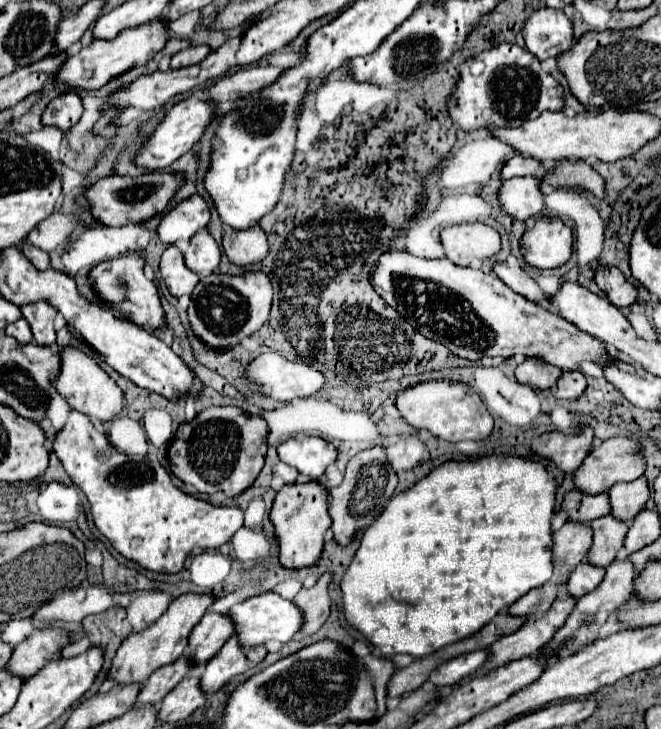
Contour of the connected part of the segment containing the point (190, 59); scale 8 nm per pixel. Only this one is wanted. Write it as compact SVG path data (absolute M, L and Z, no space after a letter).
M198 45L198 47L182 49L180 53L176 53L176 55L172 57L170 67L172 67L172 69L180 69L180 67L196 65L196 63L200 63L208 53L210 53L210 47L208 47L208 45Z

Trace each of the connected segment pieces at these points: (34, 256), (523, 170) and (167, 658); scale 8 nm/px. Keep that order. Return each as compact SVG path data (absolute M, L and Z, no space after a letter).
M24 245L24 247L22 247L22 253L28 257L28 261L30 261L30 263L32 263L36 269L40 269L40 271L46 271L46 269L50 267L48 253L44 253L44 251L36 249L34 245Z
M514 155L502 169L502 179L512 179L512 177L524 177L524 175L534 175L534 177L544 177L552 171L552 167L540 163L534 157L528 155Z
M186 593L186 595L176 597L170 603L168 611L156 623L152 623L150 627L146 627L140 633L132 633L120 645L120 649L116 651L116 655L112 659L112 667L108 671L108 677L112 677L120 685L144 683L156 669L170 665L172 661L182 657L188 647L188 635L190 635L192 627L202 619L202 615L212 605L212 601L214 601L212 595L198 595L198 593Z

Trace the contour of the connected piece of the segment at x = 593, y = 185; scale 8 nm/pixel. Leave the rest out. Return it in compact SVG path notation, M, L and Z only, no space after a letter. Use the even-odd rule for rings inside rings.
M570 161L554 163L554 171L542 179L542 191L548 195L556 189L580 189L592 191L596 199L604 199L604 179L584 161L572 165ZM568 185L568 187L564 187Z

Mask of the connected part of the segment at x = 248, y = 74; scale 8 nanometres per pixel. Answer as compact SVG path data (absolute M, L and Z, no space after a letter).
M270 65L244 67L234 75L226 75L222 79L218 79L210 87L208 101L214 101L214 103L236 101L240 97L246 97L248 93L256 93L256 91L264 89L264 85L272 85L272 81L276 81L276 77L280 77L280 73L284 73L284 67L270 67Z

